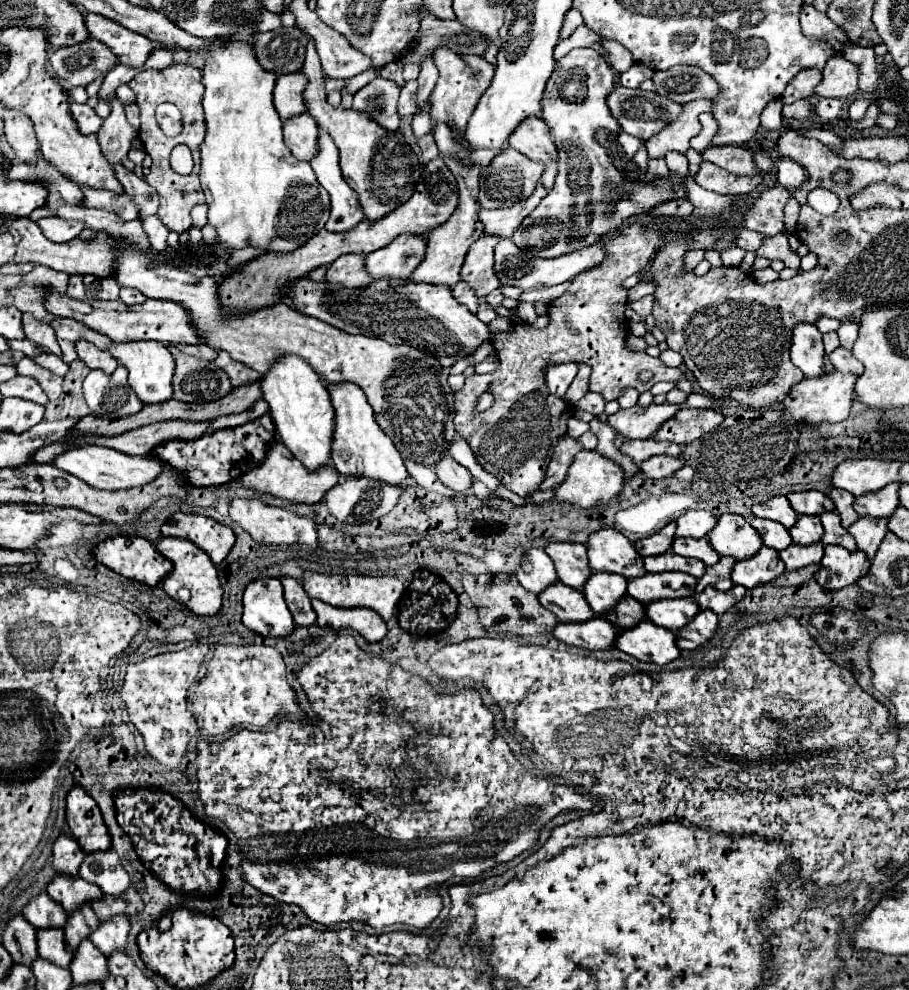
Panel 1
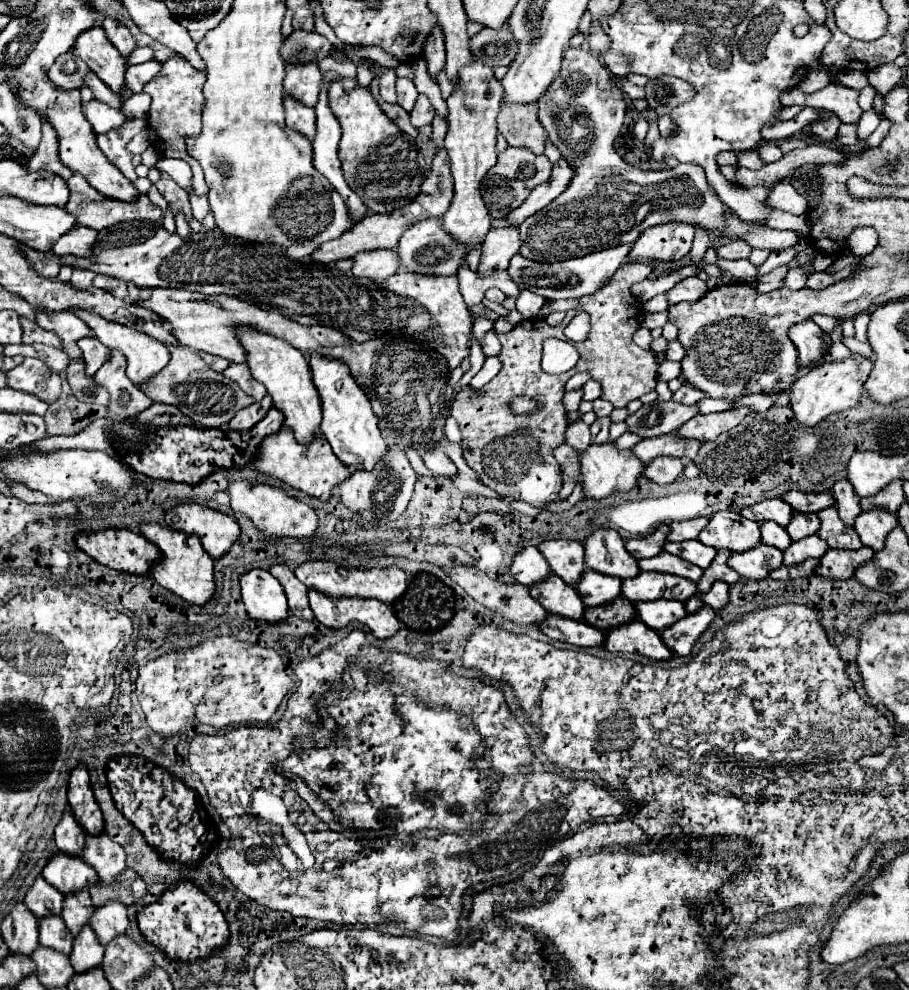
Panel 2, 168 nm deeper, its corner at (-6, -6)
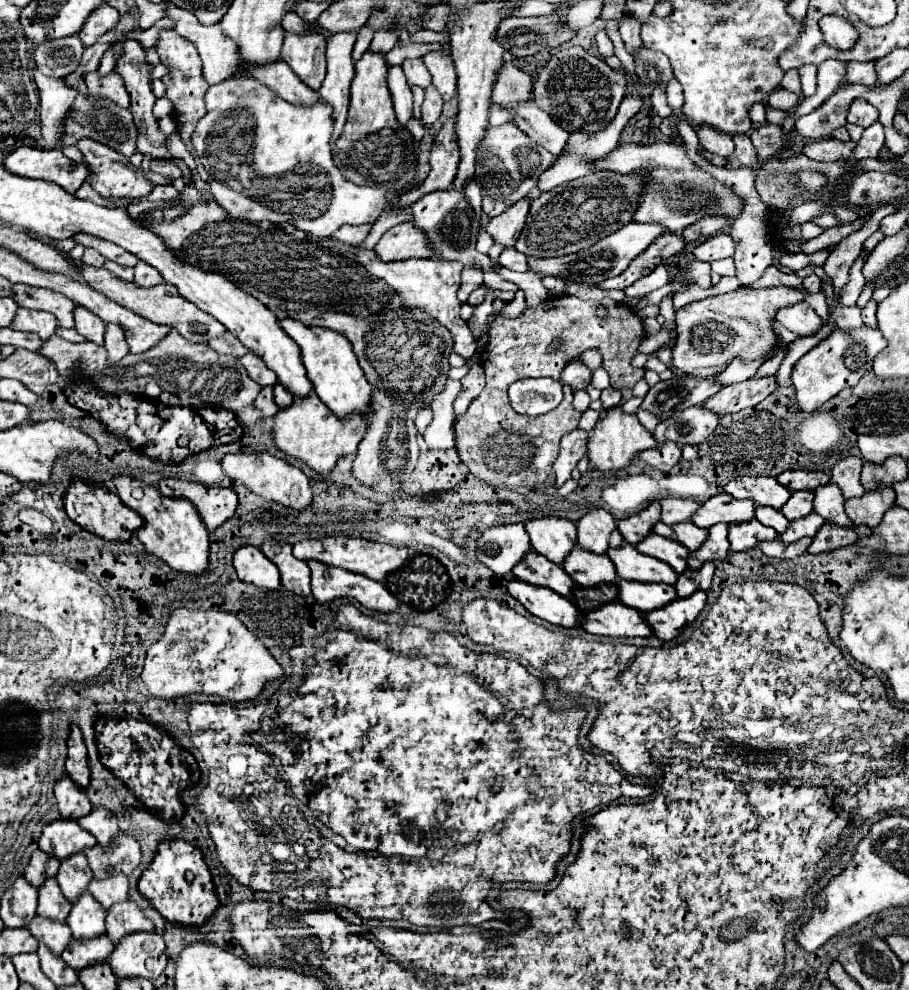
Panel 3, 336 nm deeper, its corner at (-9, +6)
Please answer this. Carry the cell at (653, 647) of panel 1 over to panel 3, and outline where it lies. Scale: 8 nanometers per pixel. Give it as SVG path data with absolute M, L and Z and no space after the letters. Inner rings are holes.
M620 601L606 603L594 611L586 613L580 625L588 633L608 635L608 637L650 637L652 629L644 621L642 613L626 607Z

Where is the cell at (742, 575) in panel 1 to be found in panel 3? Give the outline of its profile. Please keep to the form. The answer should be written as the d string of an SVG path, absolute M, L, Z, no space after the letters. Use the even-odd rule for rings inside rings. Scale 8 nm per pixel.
M750 519L750 523L730 523L730 547L732 551L746 551L758 545L758 541L776 539L776 531L758 523L758 519Z

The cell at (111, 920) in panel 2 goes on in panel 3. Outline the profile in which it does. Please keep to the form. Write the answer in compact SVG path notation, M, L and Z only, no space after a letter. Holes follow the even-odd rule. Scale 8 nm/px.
M114 875L110 879L92 879L88 891L94 899L104 907L110 909L114 903L122 903L128 897L128 877Z

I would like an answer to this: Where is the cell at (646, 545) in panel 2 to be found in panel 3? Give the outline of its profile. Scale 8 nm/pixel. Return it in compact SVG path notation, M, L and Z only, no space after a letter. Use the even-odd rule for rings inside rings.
M652 501L646 509L642 509L636 515L630 515L626 519L618 521L618 531L622 533L626 543L638 543L640 539L644 539L650 531L652 525L660 519L660 503Z

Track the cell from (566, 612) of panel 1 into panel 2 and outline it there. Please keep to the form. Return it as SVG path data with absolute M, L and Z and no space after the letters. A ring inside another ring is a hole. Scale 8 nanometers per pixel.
M549 575L543 583L537 583L529 589L533 599L551 615L561 615L567 619L583 621L585 605L579 599L579 593L575 587L563 583L557 575Z

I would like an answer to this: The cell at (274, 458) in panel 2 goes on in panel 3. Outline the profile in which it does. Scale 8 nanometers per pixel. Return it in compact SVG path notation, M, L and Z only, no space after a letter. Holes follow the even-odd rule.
M314 391L302 399L296 399L290 407L280 409L274 419L276 445L284 453L308 463L318 473L328 473L336 465L338 457L356 453L356 447L368 427L368 415L350 415L350 419L338 419L334 413L330 413L330 409L318 399Z

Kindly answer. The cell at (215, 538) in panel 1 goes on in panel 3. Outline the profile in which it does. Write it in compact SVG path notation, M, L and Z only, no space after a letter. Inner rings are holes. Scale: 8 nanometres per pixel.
M170 477L170 479L162 479L158 489L166 497L184 497L192 501L208 531L214 531L218 525L230 519L238 505L236 493L226 487L206 487L202 483Z

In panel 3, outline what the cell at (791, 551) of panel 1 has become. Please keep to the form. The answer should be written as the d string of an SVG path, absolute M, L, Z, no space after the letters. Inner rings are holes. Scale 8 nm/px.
M818 513L806 515L806 519L796 519L790 523L790 527L782 533L784 543L794 543L802 537L814 537L816 531L824 525L824 519Z

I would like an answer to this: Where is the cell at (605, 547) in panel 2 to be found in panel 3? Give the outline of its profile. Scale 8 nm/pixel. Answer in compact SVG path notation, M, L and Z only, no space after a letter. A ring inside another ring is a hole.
M592 509L578 523L578 547L592 553L606 553L610 547L620 547L624 543L616 519L604 509Z

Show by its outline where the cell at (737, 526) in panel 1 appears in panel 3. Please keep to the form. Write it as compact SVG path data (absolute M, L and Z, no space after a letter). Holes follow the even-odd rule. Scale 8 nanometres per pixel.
M718 493L704 501L692 515L692 523L698 527L712 527L714 523L740 523L754 519L754 503L734 499L728 493Z

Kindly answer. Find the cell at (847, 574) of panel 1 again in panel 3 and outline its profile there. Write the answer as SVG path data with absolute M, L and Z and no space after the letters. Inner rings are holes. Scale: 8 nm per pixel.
M824 523L818 533L812 539L812 545L808 547L808 553L824 553L832 549L846 547L850 543L856 543L862 537L868 537L872 533L866 525L850 525L850 527L834 527L834 523Z

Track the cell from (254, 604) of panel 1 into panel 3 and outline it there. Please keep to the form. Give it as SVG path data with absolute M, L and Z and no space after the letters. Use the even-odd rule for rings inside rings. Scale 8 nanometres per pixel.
M238 547L234 553L234 569L238 573L238 579L244 583L266 589L280 589L278 569L260 553L258 547Z

